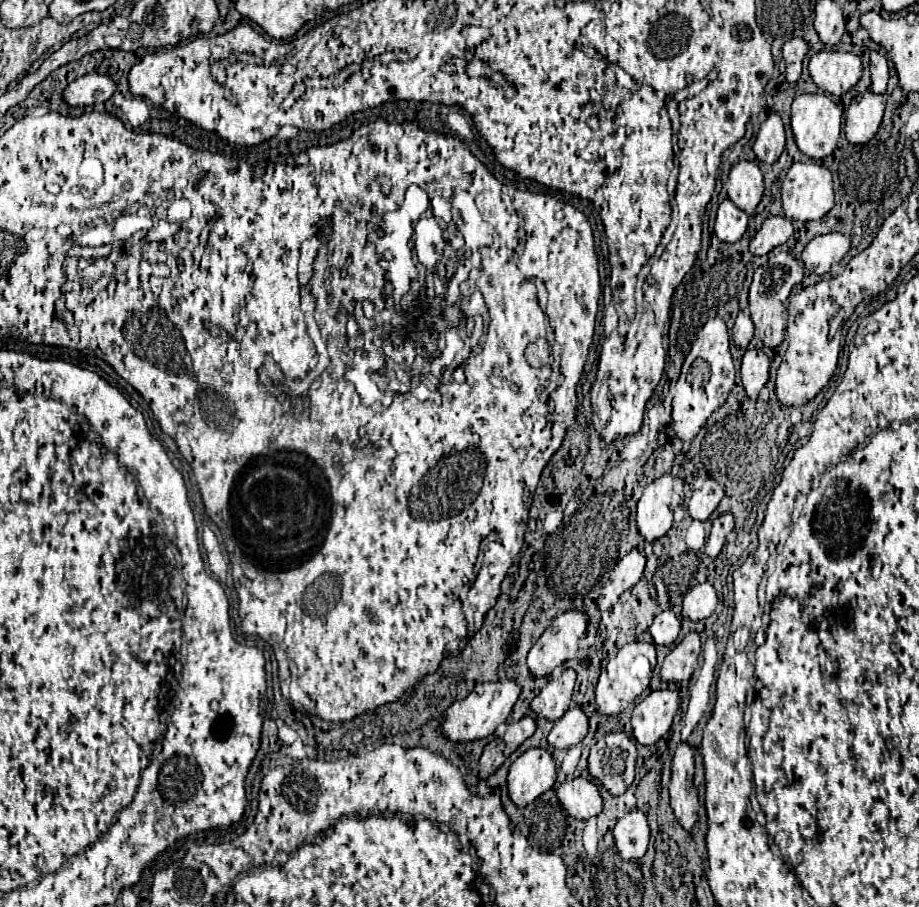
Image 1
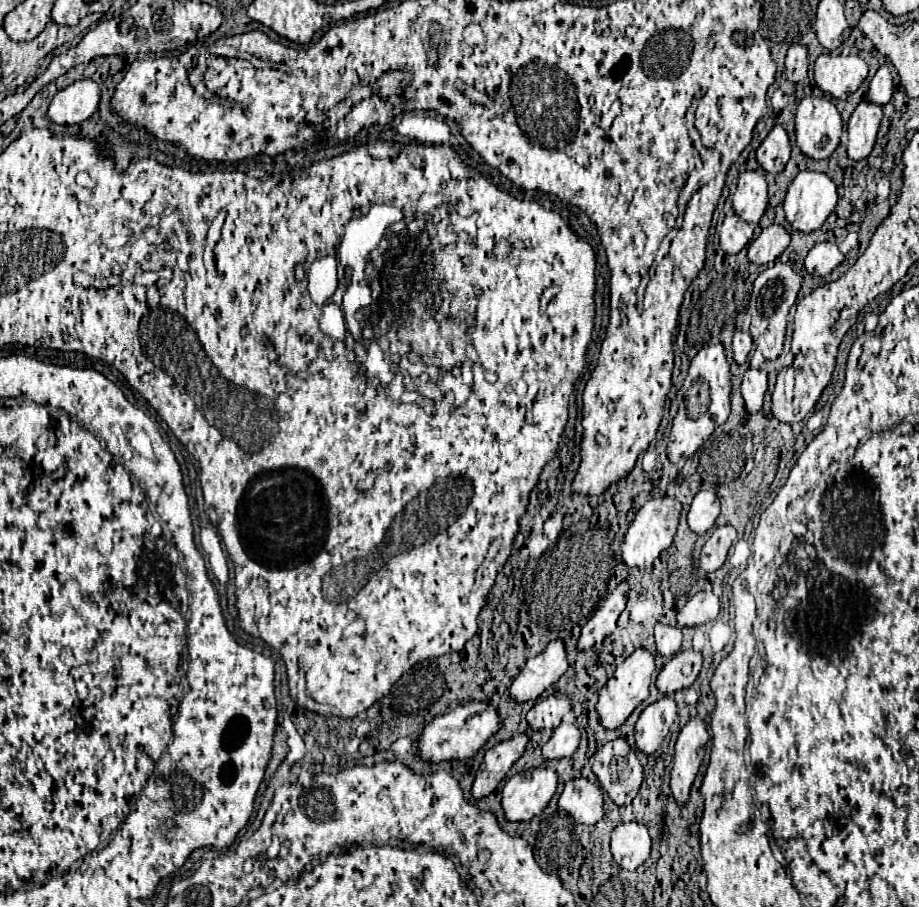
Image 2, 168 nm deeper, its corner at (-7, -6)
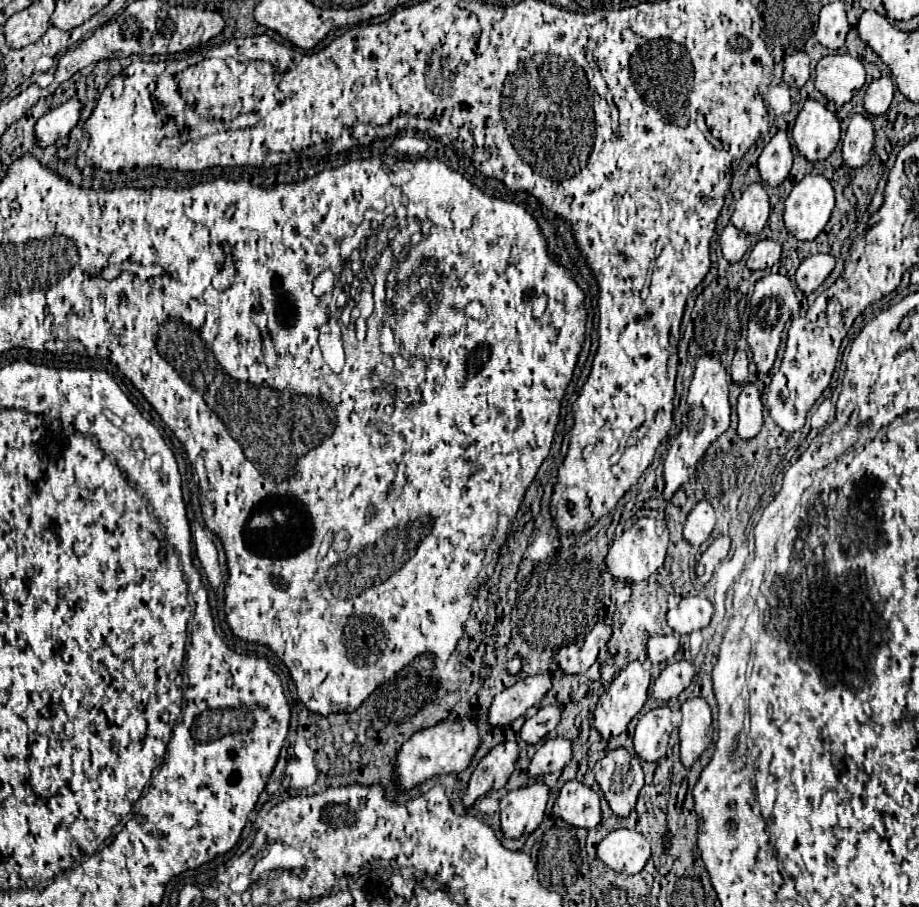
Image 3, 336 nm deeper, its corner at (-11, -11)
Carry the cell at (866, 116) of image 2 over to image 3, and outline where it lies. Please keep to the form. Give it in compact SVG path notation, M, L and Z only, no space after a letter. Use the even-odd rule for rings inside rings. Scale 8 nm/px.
M855 115L847 127L843 141L843 161L849 167L863 167L871 159L875 143L873 121L865 115Z

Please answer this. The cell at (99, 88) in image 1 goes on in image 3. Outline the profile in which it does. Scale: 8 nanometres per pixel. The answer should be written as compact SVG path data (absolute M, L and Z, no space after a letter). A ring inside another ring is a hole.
M71 97L63 105L45 113L35 125L39 145L47 147L47 145L53 145L57 139L67 137L79 123L81 109L83 109L83 103L79 101L79 97Z

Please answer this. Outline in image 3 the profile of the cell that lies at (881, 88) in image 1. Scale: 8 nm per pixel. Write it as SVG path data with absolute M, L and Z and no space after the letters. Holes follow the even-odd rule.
M889 75L875 79L865 93L865 111L871 115L883 115L893 99L893 81Z

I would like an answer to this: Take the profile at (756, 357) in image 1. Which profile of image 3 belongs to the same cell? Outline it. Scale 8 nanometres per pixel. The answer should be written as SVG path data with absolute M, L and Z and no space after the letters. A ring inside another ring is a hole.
M747 383L737 399L737 413L739 413L739 437L751 439L761 431L763 425L763 403L761 391L755 383Z

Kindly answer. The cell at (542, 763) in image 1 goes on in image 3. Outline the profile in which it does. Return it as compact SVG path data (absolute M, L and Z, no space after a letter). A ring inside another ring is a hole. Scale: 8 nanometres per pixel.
M535 781L535 783L529 783L527 787L509 791L501 799L501 829L503 829L505 837L521 837L521 835L533 833L539 827L539 823L543 821L547 801L549 801L549 787L543 781Z

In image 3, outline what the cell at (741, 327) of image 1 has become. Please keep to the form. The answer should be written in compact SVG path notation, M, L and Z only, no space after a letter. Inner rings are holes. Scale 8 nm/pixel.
M737 351L735 353L735 359L731 363L731 377L735 383L743 383L745 377L747 377L747 365L749 365L749 357L745 351Z

